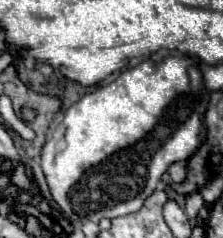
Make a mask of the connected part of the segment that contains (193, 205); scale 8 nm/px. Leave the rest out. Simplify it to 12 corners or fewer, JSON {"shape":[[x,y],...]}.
{"shape":[[200,192],[186,196],[186,214],[196,218],[204,204]]}

